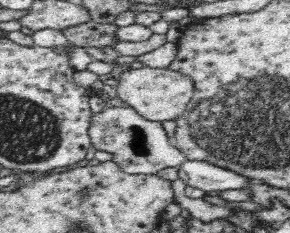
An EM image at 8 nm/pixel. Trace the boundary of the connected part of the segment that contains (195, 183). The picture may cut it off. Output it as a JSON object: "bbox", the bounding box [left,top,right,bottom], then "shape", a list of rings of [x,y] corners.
{"bbox":[178,161,249,191],"shape":[[[189,161],[178,165],[178,178],[189,187],[209,191],[225,191],[239,189],[249,181],[242,175],[237,175],[223,167],[217,167],[206,161]]]}

